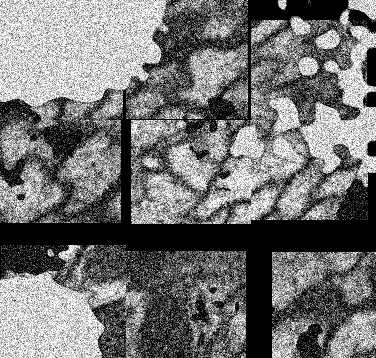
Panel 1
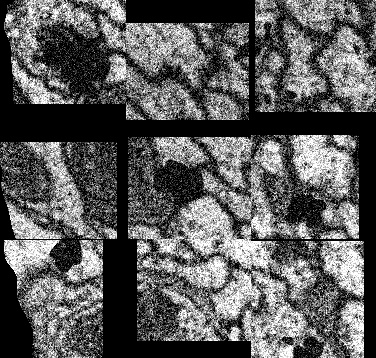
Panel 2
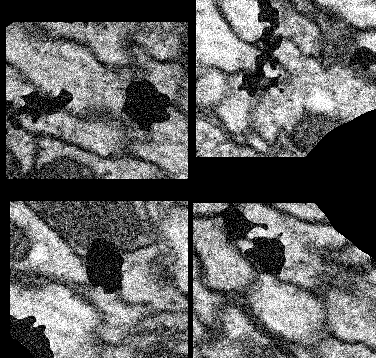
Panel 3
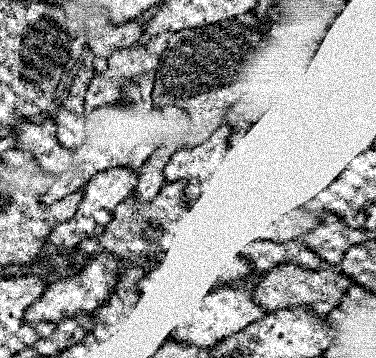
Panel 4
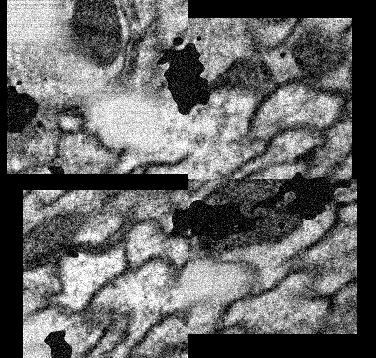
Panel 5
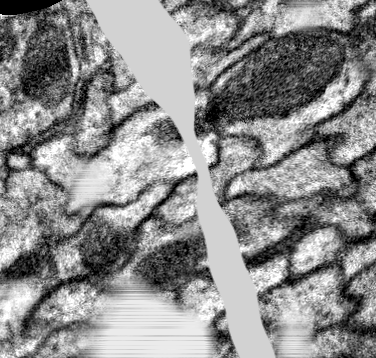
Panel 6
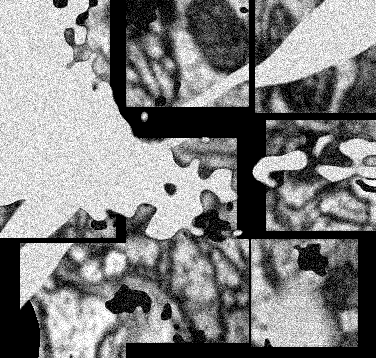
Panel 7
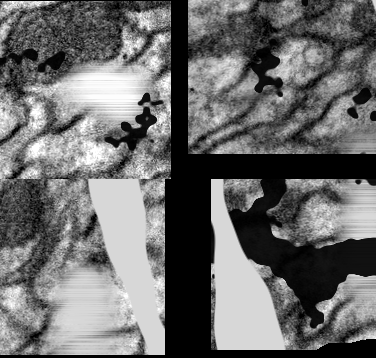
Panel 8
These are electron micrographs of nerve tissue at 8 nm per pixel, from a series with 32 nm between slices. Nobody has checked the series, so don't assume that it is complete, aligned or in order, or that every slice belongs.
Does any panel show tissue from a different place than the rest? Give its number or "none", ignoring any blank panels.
7

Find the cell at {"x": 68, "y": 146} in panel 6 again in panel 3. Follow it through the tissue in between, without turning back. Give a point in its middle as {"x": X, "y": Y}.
{"x": 233, "y": 111}

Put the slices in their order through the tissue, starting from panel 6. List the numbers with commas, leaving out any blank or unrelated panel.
6, 5, 1, 2, 8, 3, 4

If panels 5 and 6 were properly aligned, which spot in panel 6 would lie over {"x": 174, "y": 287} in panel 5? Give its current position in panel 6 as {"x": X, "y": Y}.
{"x": 335, "y": 301}

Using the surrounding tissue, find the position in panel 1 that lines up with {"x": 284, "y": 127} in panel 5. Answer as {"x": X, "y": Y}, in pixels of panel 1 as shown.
{"x": 359, "y": 349}

